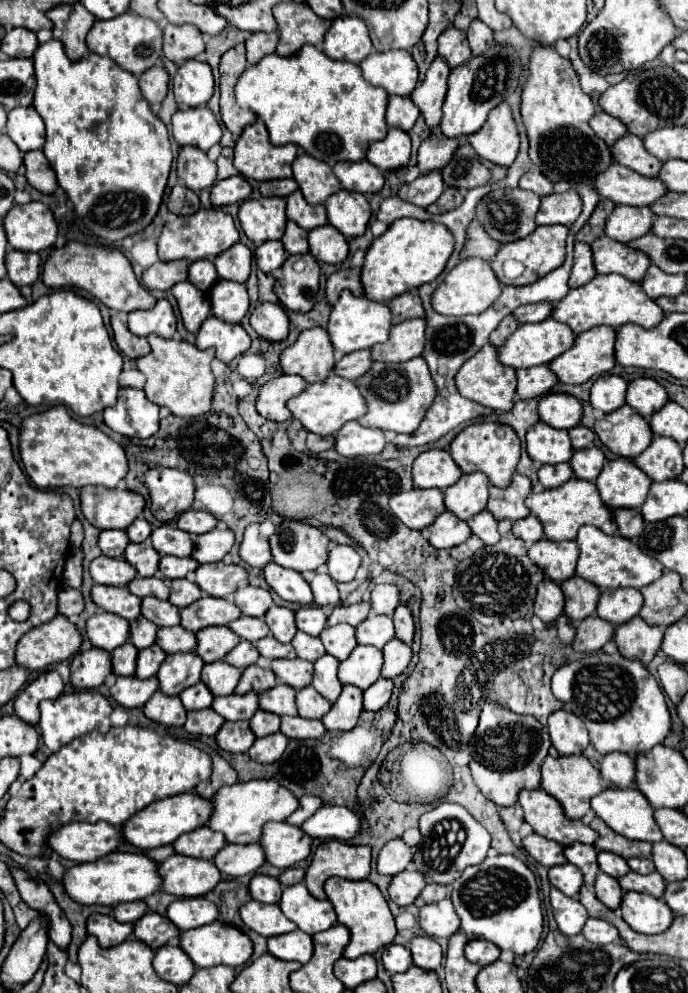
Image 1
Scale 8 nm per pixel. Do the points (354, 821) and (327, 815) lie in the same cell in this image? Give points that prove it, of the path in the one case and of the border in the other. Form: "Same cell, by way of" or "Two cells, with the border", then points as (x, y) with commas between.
Same cell, by way of (341, 821)

